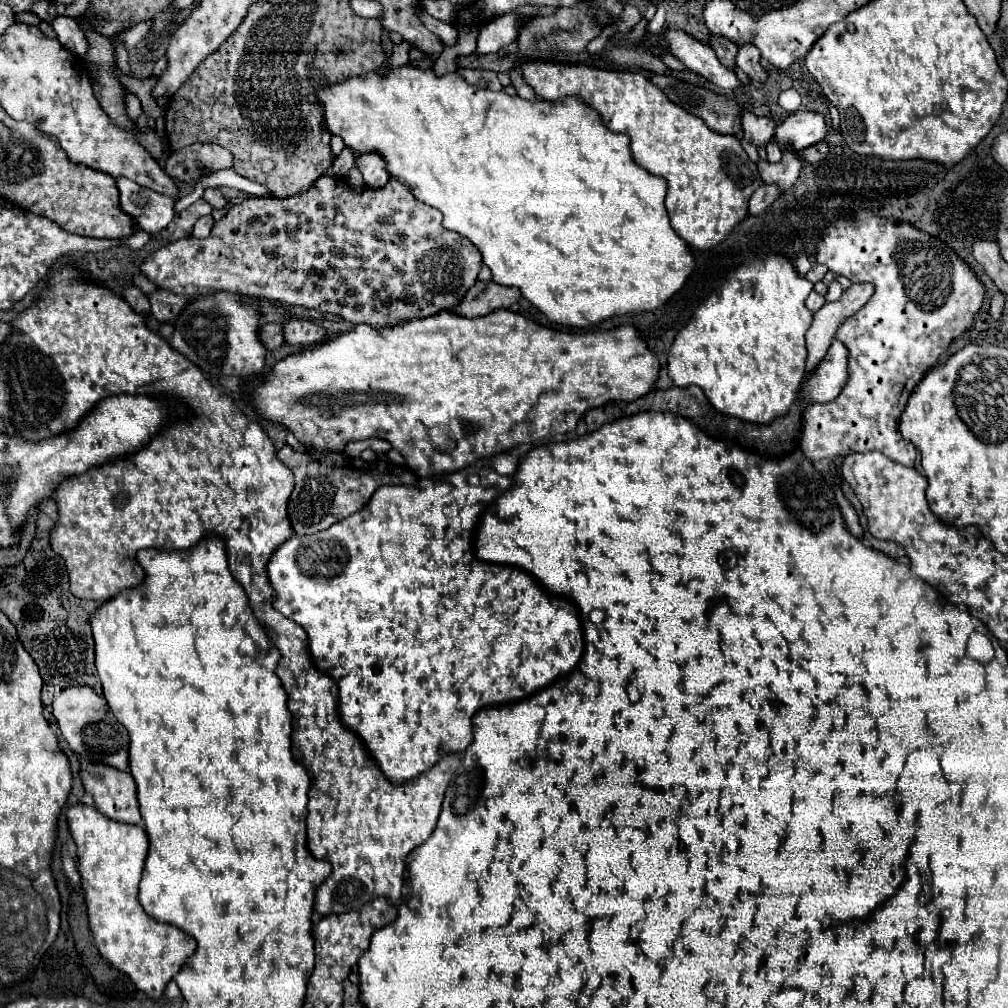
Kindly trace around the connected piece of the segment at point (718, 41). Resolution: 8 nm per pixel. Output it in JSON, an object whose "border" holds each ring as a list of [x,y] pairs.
{"border":[[[712,37],[712,39],[710,39],[710,47],[716,51],[720,63],[722,63],[724,67],[728,67],[728,69],[734,71],[738,45],[732,45],[732,41],[724,41],[724,37]]]}

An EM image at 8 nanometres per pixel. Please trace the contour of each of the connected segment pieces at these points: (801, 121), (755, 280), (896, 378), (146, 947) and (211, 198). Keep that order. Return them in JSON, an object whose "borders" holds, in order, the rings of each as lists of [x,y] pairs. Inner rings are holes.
{"borders":[[[[796,111],[788,115],[782,123],[774,129],[774,141],[780,143],[784,149],[802,151],[826,135],[826,123],[820,113],[814,111]]],[[[776,255],[750,261],[748,265],[732,271],[728,279],[694,311],[690,323],[678,331],[668,355],[668,375],[672,377],[674,385],[700,387],[720,413],[748,423],[768,425],[776,417],[786,415],[790,405],[800,399],[806,361],[804,335],[814,319],[814,313],[810,313],[806,307],[806,299],[812,289],[814,283],[800,277],[790,261]],[[728,311],[754,311],[756,315],[728,317]]],[[[858,211],[858,213],[852,213],[850,219],[846,221],[838,221],[836,225],[828,227],[822,235],[822,241],[818,241],[818,253],[816,253],[816,261],[818,263],[824,263],[832,273],[836,275],[846,275],[848,279],[852,279],[854,283],[864,283],[864,281],[870,281],[876,285],[876,291],[872,295],[872,299],[854,315],[850,317],[850,321],[844,321],[842,327],[838,329],[836,337],[848,347],[850,351],[850,357],[848,357],[848,383],[846,387],[842,389],[842,393],[838,395],[838,399],[834,399],[832,403],[826,403],[826,405],[820,405],[820,403],[814,403],[810,409],[806,409],[804,413],[804,425],[802,425],[802,453],[810,459],[810,461],[820,461],[820,459],[832,459],[836,455],[848,455],[848,453],[854,453],[854,451],[882,451],[884,455],[888,455],[892,461],[896,463],[902,463],[906,467],[914,467],[914,461],[916,461],[916,447],[906,441],[900,433],[898,433],[898,419],[906,407],[906,401],[910,397],[910,393],[916,389],[916,385],[920,383],[920,379],[936,365],[938,357],[948,349],[948,345],[952,343],[954,337],[958,337],[966,327],[970,327],[972,323],[972,317],[974,313],[980,309],[982,305],[982,299],[984,299],[984,285],[976,279],[976,275],[970,271],[970,267],[960,261],[956,257],[954,251],[948,249],[948,245],[944,245],[942,241],[936,241],[934,237],[928,237],[926,233],[916,233],[916,229],[912,229],[910,225],[892,225],[890,221],[880,221],[880,217],[874,217],[872,213],[868,211]],[[914,257],[914,263],[910,263],[908,259]]],[[[74,805],[68,809],[70,833],[78,847],[78,869],[88,905],[90,929],[100,955],[116,969],[124,971],[139,991],[160,999],[168,981],[196,951],[196,939],[172,925],[150,917],[138,901],[138,883],[146,859],[146,829],[142,825],[120,823],[102,815],[94,805]]],[[[206,189],[206,191],[204,191],[204,199],[206,199],[214,209],[224,209],[224,207],[228,207],[228,201],[226,201],[224,195],[220,193],[220,189]]]]}

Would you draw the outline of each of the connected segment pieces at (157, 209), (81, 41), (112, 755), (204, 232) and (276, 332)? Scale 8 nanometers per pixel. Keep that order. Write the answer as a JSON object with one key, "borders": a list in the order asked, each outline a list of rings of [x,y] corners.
{"borders":[[[[118,181],[120,207],[136,219],[136,225],[146,233],[160,233],[174,219],[174,199],[152,189],[142,189],[134,181]]],[[[60,15],[60,17],[56,17],[52,21],[52,27],[54,27],[56,35],[58,35],[58,41],[70,53],[76,53],[78,57],[86,55],[86,51],[88,51],[88,37],[86,37],[86,33],[82,31],[82,27],[78,25],[76,19]]],[[[88,685],[68,687],[60,695],[54,697],[54,717],[58,721],[62,737],[68,741],[70,749],[78,755],[90,757],[92,761],[100,761],[104,765],[114,765],[120,771],[128,769],[128,749],[130,749],[130,737],[122,723],[116,721],[116,717],[110,713],[108,703],[102,695],[98,695]]],[[[204,215],[204,217],[200,217],[200,219],[196,221],[196,225],[194,225],[194,237],[198,237],[198,239],[208,237],[210,229],[212,229],[212,215]]],[[[264,323],[260,327],[260,339],[266,345],[266,349],[278,349],[284,343],[282,323]]]]}

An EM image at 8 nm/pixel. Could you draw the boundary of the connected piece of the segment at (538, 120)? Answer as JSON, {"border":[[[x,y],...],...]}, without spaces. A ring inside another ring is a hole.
{"border":[[[404,65],[400,69],[394,69],[386,77],[380,77],[378,73],[370,73],[368,77],[352,77],[344,81],[344,85],[324,89],[324,93],[320,93],[320,101],[324,101],[324,117],[328,121],[328,129],[332,129],[332,135],[340,135],[344,143],[354,149],[354,153],[380,153],[386,159],[388,173],[392,177],[404,181],[404,185],[412,189],[412,195],[416,199],[442,211],[444,229],[456,231],[478,247],[478,251],[482,253],[482,261],[490,267],[492,279],[496,283],[518,287],[522,297],[526,297],[554,323],[566,327],[594,327],[616,315],[654,311],[662,307],[674,293],[678,293],[696,269],[692,249],[670,225],[670,217],[664,205],[668,191],[666,179],[642,169],[632,159],[628,137],[612,133],[608,127],[604,127],[600,117],[596,117],[596,111],[588,109],[588,105],[574,97],[566,97],[554,103],[542,99],[526,101],[518,95],[506,95],[504,91],[494,93],[486,89],[474,89],[456,73],[438,77],[432,71],[418,71],[410,65]]]}

